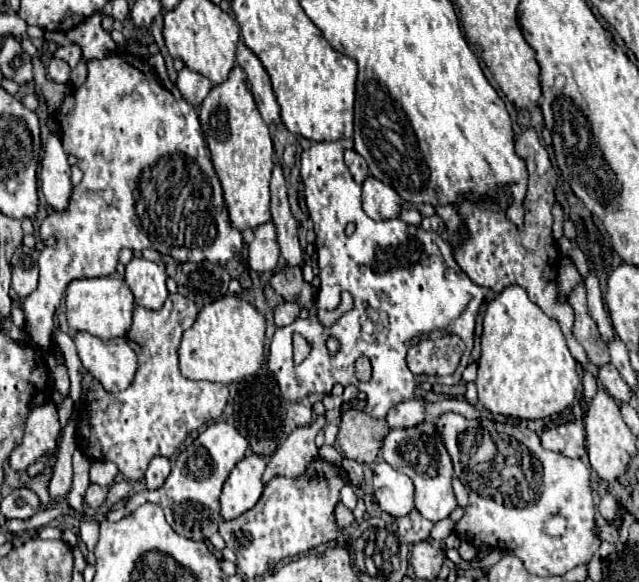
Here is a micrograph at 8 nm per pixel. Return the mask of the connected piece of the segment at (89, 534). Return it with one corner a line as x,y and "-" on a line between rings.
81,519
79,521
79,533
81,533
81,539
83,543
87,545
88,554
86,561
89,564
95,564
95,555
93,553
95,548
95,541
99,539
99,523
95,519

